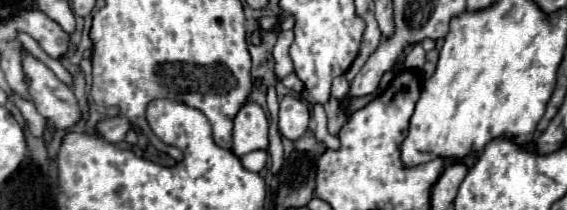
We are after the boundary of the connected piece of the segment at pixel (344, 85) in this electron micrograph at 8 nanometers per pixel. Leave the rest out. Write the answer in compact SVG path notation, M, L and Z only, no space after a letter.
M337 77L333 81L333 89L331 89L331 97L335 97L337 101L343 101L347 97L347 89L349 89L349 83L345 77Z

